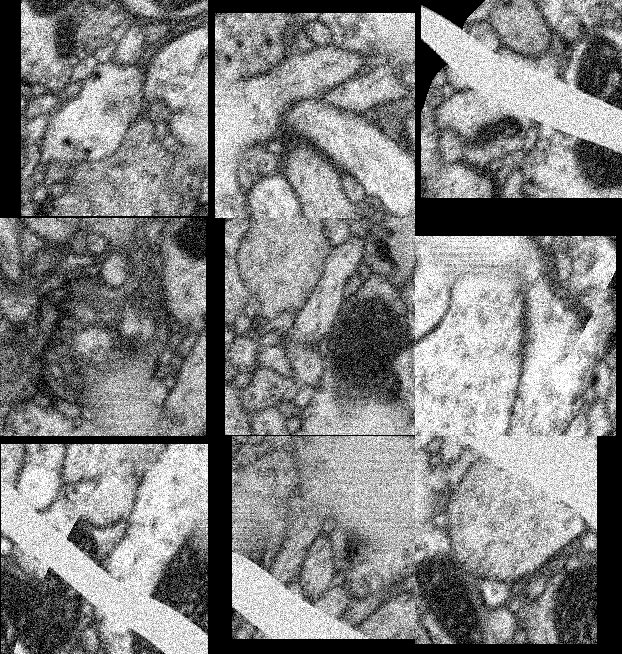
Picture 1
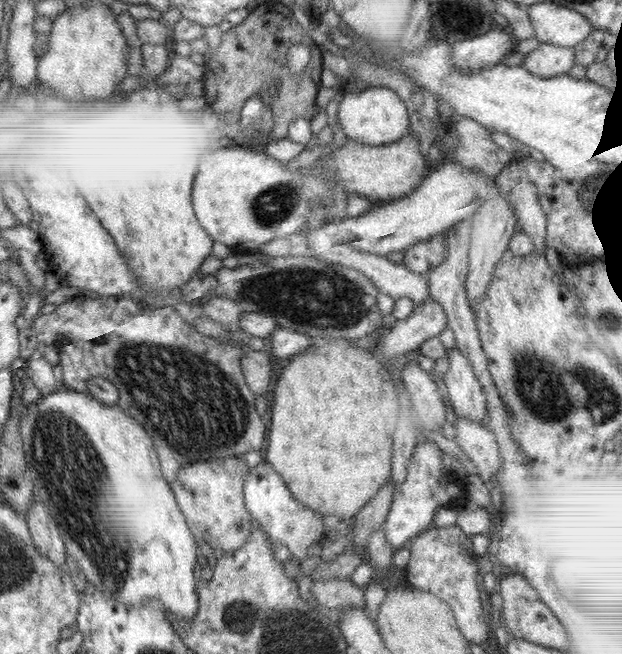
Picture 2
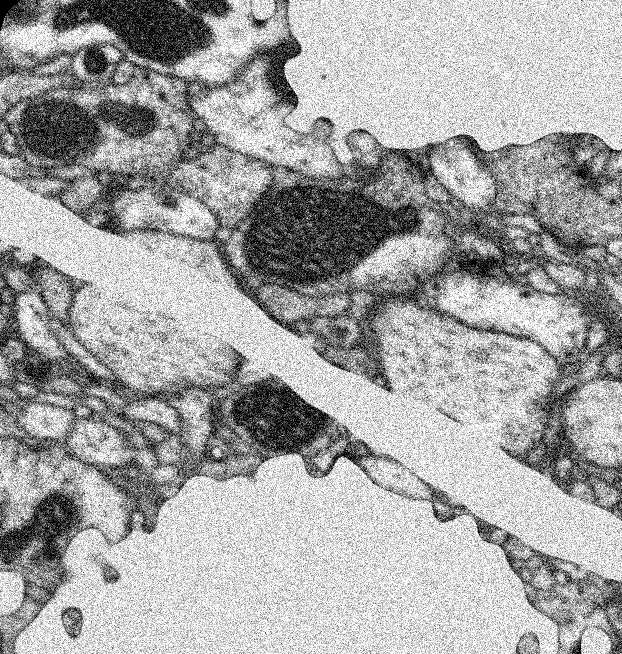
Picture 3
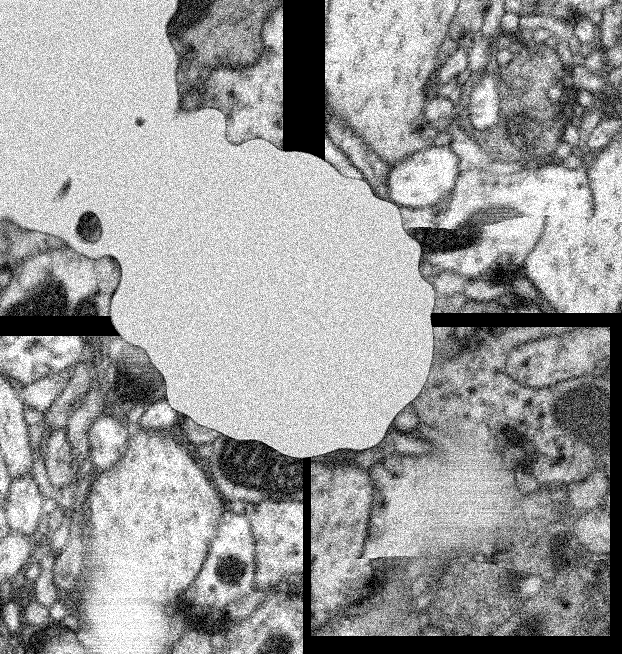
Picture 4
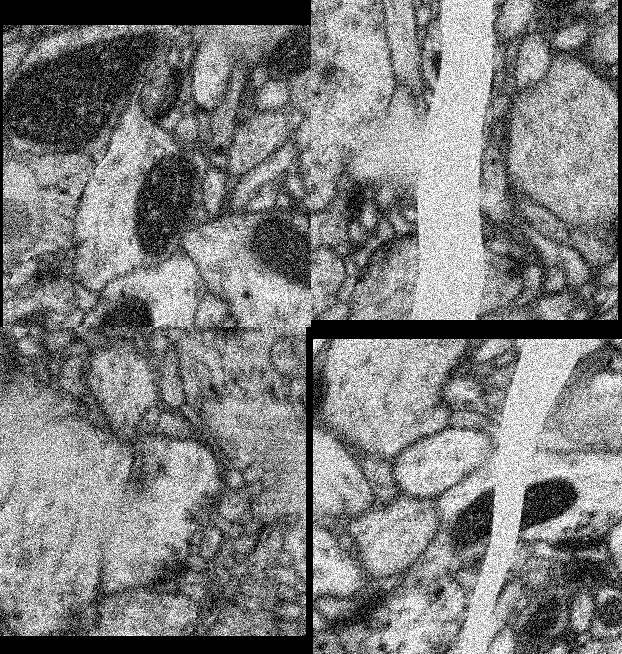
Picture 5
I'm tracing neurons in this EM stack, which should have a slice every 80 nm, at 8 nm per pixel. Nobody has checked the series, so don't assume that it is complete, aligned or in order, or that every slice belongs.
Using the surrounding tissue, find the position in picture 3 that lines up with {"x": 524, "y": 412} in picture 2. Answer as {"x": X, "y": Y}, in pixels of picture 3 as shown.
{"x": 60, "y": 482}

